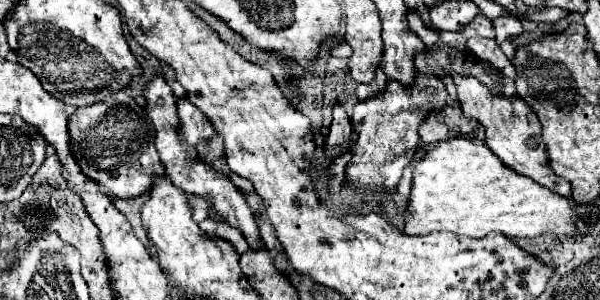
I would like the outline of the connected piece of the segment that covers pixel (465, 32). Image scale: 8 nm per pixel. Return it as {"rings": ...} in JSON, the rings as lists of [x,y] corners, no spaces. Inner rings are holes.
{"rings":[[[477,17],[475,21],[471,21],[469,25],[465,25],[463,29],[459,29],[459,33],[469,39],[469,37],[489,37],[489,39],[495,39],[495,31],[493,31],[493,21],[491,19],[485,19],[485,17]]]}

